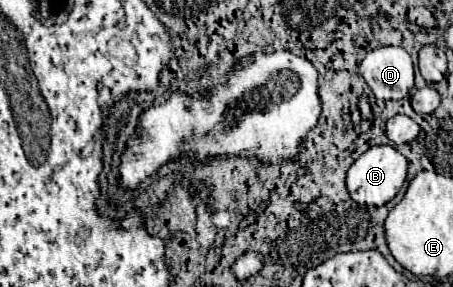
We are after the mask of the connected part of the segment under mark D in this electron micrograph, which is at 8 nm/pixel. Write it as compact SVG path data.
M401 46L371 50L363 58L359 72L377 98L401 100L413 88L413 62Z

